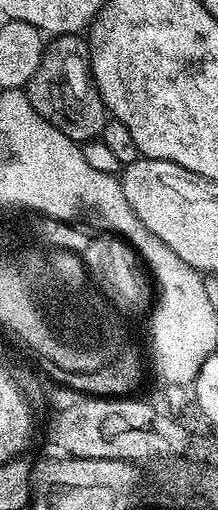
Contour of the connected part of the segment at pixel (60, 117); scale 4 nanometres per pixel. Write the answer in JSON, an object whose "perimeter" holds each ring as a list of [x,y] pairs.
{"perimeter":[[[79,34],[57,35],[45,46],[41,64],[30,77],[26,90],[33,109],[78,144],[97,138],[105,125],[106,108],[92,82],[87,42]]]}

